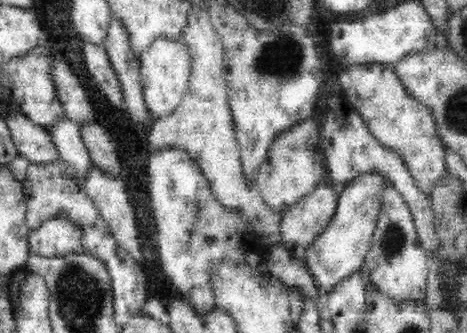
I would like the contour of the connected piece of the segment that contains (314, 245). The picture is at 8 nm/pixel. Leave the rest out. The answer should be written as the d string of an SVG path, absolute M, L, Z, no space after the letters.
M326 170L322 182L332 187L337 195L336 206L326 224L312 237L302 257L304 272L312 282L312 292L316 296L330 294L335 286L346 280L353 272L359 271L365 263L365 256L370 246L370 239L375 227L375 216L378 211L378 190L382 176L380 174L364 174L345 185L336 184Z

